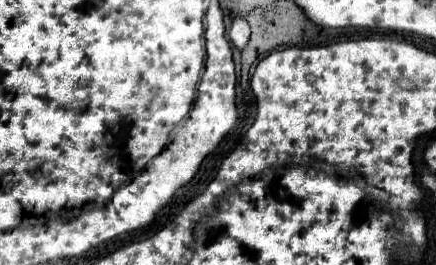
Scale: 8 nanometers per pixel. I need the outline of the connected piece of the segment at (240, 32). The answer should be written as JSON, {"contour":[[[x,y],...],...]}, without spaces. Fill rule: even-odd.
{"contour":[[[235,18],[233,24],[231,24],[231,30],[229,30],[229,38],[239,50],[243,50],[247,46],[249,34],[251,34],[251,30],[249,30],[247,20],[245,18]]]}

